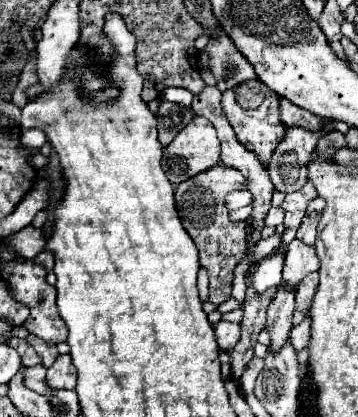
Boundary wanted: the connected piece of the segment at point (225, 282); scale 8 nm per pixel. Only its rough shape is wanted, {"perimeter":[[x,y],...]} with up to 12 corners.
{"perimeter":[[214,166],[176,188],[184,230],[210,276],[210,302],[230,298],[246,224],[224,198],[244,176]]}

